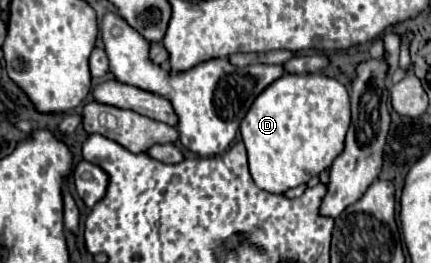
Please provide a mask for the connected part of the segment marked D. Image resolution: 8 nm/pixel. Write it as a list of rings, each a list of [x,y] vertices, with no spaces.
[[[287,73],[287,77],[281,77],[279,81],[275,81],[275,85],[271,85],[271,89],[265,89],[257,99],[255,99],[255,105],[251,105],[247,117],[243,117],[241,121],[241,135],[243,135],[243,143],[247,147],[247,155],[249,155],[249,171],[251,171],[251,177],[253,181],[257,183],[257,187],[261,187],[263,191],[269,191],[269,193],[285,193],[287,189],[291,187],[297,187],[297,185],[303,185],[309,181],[309,177],[313,175],[319,175],[321,171],[329,169],[331,163],[335,161],[335,157],[339,157],[345,149],[345,133],[349,129],[349,123],[351,123],[351,105],[349,105],[349,93],[347,89],[337,81],[337,79],[331,79],[331,77],[325,77],[325,75],[293,75],[293,73]]]

